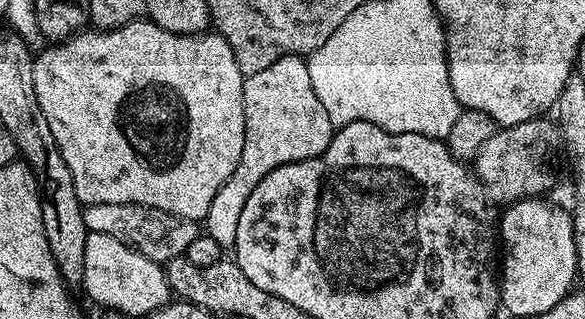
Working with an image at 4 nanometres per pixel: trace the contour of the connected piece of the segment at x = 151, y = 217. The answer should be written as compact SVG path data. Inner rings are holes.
M91 204L84 207L83 220L89 233L112 236L114 240L119 240L119 244L127 244L135 248L135 252L162 264L185 255L187 247L197 239L199 233L198 223L168 214L159 208L135 204Z

